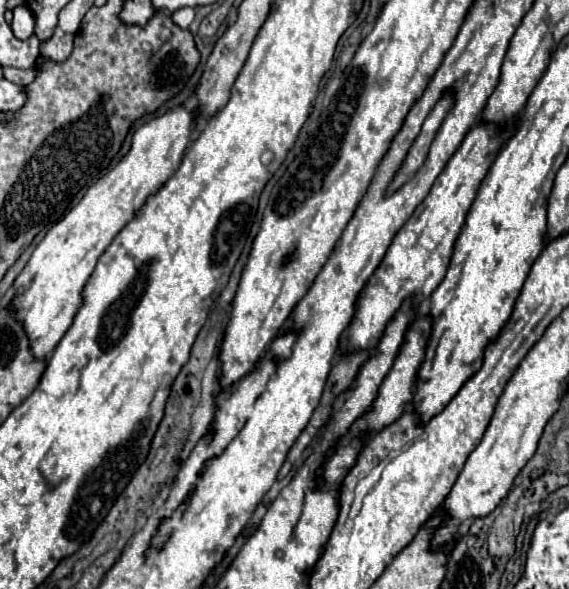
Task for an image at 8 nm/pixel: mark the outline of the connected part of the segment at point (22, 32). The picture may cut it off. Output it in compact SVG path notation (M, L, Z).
M28 6L14 8L14 18L12 18L10 28L18 40L28 40L34 34L34 18L32 18L32 12L28 10Z

